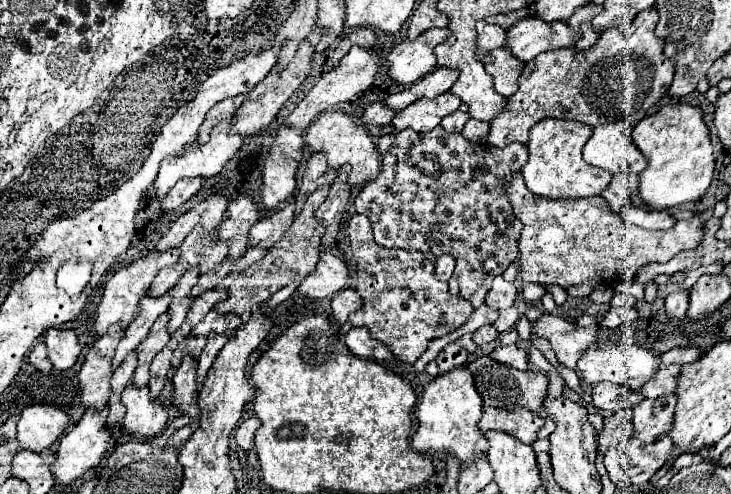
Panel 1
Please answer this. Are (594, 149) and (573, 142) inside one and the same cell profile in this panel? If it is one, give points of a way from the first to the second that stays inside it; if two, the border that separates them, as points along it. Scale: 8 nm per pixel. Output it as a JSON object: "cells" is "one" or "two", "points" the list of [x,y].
{"cells":"two","points":[[593,128],[591,137],[589,137],[589,140],[583,147],[582,158],[589,165],[606,169],[612,175]]}

